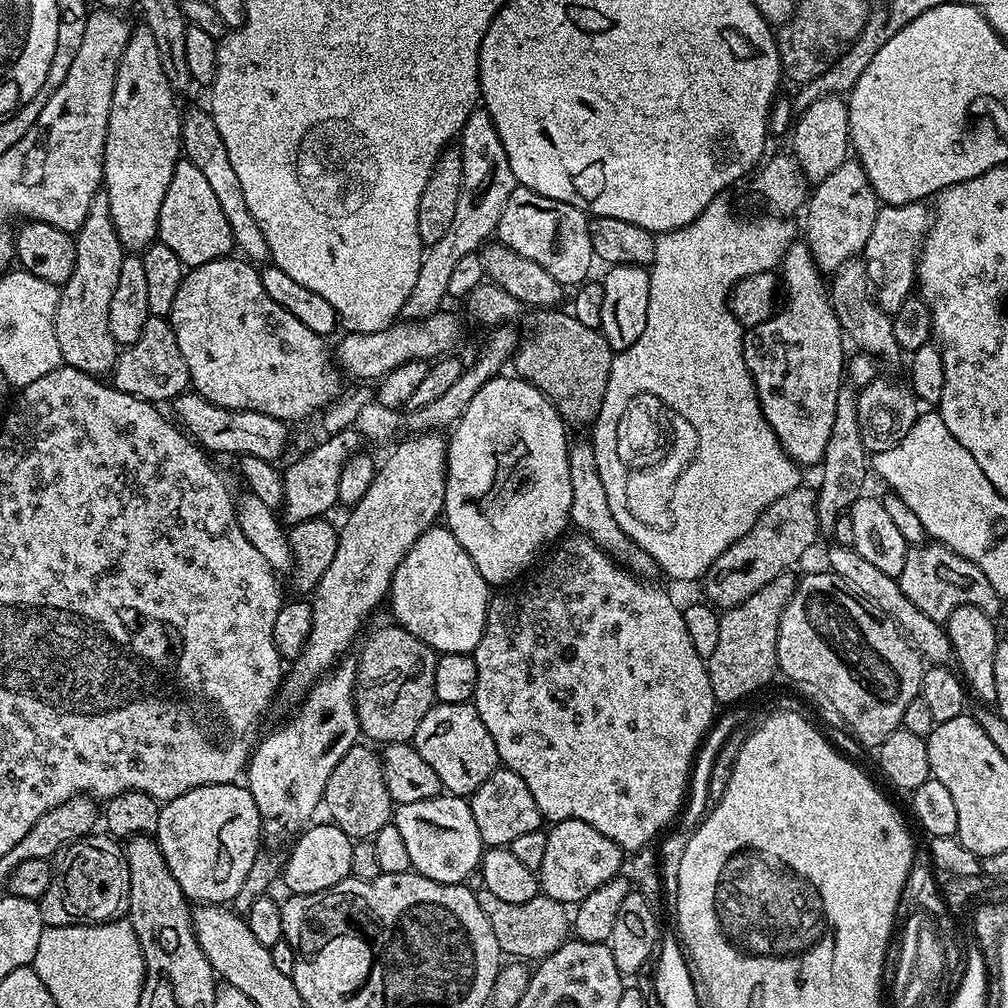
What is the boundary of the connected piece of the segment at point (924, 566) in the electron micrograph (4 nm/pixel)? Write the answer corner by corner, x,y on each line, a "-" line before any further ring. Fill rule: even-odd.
927,542
916,547
909,547
906,554
906,562
902,566
902,574
898,578
902,586
902,594
926,614
926,618
946,622
958,606
978,606
982,614
996,618
999,617
1002,597
994,586
990,586
990,578
974,566
962,554
954,554
944,544

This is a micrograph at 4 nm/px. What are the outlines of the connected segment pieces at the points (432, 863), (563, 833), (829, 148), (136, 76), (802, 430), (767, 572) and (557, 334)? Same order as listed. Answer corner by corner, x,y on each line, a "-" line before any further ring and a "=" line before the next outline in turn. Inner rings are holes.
441,794
422,802
399,805
394,812
394,823
410,853
411,871
434,882
462,884
479,869
486,845
478,834
478,822
474,822
472,805
465,797
=
557,820
547,829
546,851
538,873
540,892
565,906
575,906
586,894
594,894
598,886
621,875
622,850
610,838
598,834
594,826
577,820
=
843,95
823,96
806,106
795,117
796,129
792,132
791,155
795,156
804,179
815,186
830,175
850,156
850,114
-
800,116
800,117
799,117
=
143,26
133,27
114,82
102,185
108,193
114,230
118,230
118,238
128,250
143,250
158,236
162,198
166,198
166,186
170,186
170,178
174,178
174,170
182,159
182,112
176,109
176,100
177,93
166,78
166,70
162,70
162,54
158,54
154,34
=
807,254
789,255
783,268
782,288
783,291
784,288
788,291
788,301
785,302
784,309
782,309
782,304
779,310
773,311
769,320
747,329
744,338
746,366
752,375
766,422
770,422
778,439
782,436
826,436
830,438
834,427
839,388
846,380
844,329
840,327
840,322
836,317
825,277
813,264
811,256
=
801,486
790,490
790,494
782,494
778,502
770,502
751,530
714,558
710,570
702,578
707,603
720,610
733,608
746,602
752,594
758,594
766,582
774,582
774,578
792,570
811,550
816,536
821,535
816,498
815,487
=
548,310
528,336
528,341
517,347
514,357
515,375
532,383
546,396
565,425
595,425
602,410
602,398
606,398
606,386
610,382
612,347
606,342
599,328
582,326
571,311

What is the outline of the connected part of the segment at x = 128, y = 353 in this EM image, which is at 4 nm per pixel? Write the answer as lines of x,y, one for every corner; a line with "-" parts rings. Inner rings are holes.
163,316
148,317
146,326
142,326
142,338
127,345
117,355
116,364
110,373
110,383
112,387
126,394
153,402
171,402
183,392
189,391
186,358
182,358
178,338
174,338
171,319

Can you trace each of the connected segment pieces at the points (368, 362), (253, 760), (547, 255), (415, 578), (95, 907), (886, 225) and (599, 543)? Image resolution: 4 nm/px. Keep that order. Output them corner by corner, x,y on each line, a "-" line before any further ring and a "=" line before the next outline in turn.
441,310
435,312
432,316
426,317
425,320
397,322
391,324
386,330
378,330
377,332
349,331
344,335
348,336
342,337
340,345
335,345
334,348
334,360
341,373
343,373
345,377
353,376
356,382
368,382
364,380
379,382
386,374
390,374
390,370
402,366
402,362
410,362
411,360
426,360
432,362
437,358
443,357
445,354
451,353
448,351
460,340
460,320
454,313
=
341,659
331,672
324,673
299,701
300,709
250,753
246,787
254,794
265,837
295,833
313,819
324,799
326,778
342,762
342,754
361,739
356,713
356,660
348,659
=
517,186
510,194
510,202
506,202
506,210
502,210
495,235
514,254
522,254
522,258
538,262
546,274
554,274
560,284
579,286
589,279
588,271
594,265
588,222
589,217
580,208
=
446,526
426,530
394,570
390,593
393,621
437,654
475,652
478,642
482,642
489,599
490,585
=
92,838
75,840
61,849
55,862
50,886
37,901
45,927
74,924
102,924
121,915
128,899
128,867
119,847
95,844
=
922,202
883,205
864,247
862,259
867,266
867,276
874,287
876,300
889,315
896,313
915,289
920,247
931,224
930,210
926,207
=
591,439
571,441
568,450
570,462
570,514
571,523
576,524
581,533
592,537
596,547
600,548
609,556
616,559
617,564
623,564
629,572
641,578
652,578
657,575
658,569
654,558
646,554
634,543
628,535
618,526
614,514
610,514
610,502
606,502
606,486
602,486
602,474
598,474
598,462
594,459
594,446

